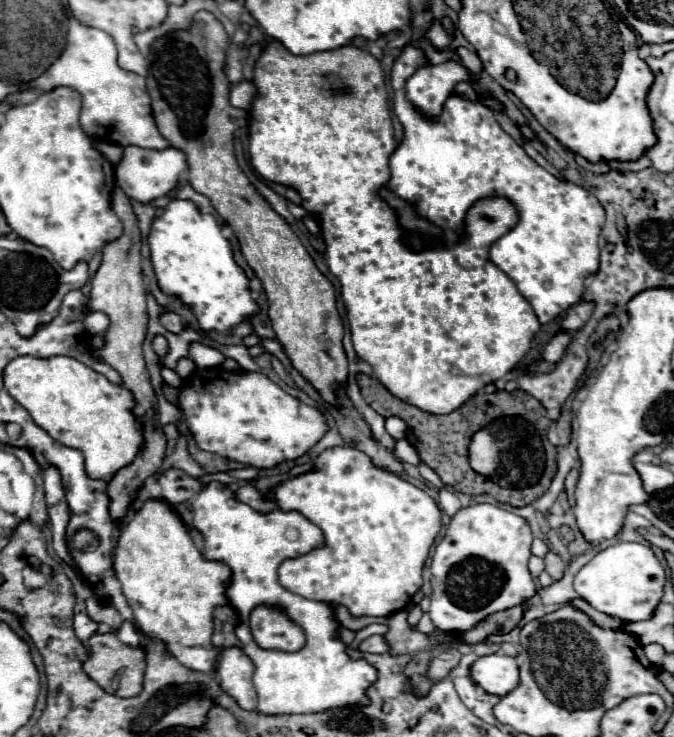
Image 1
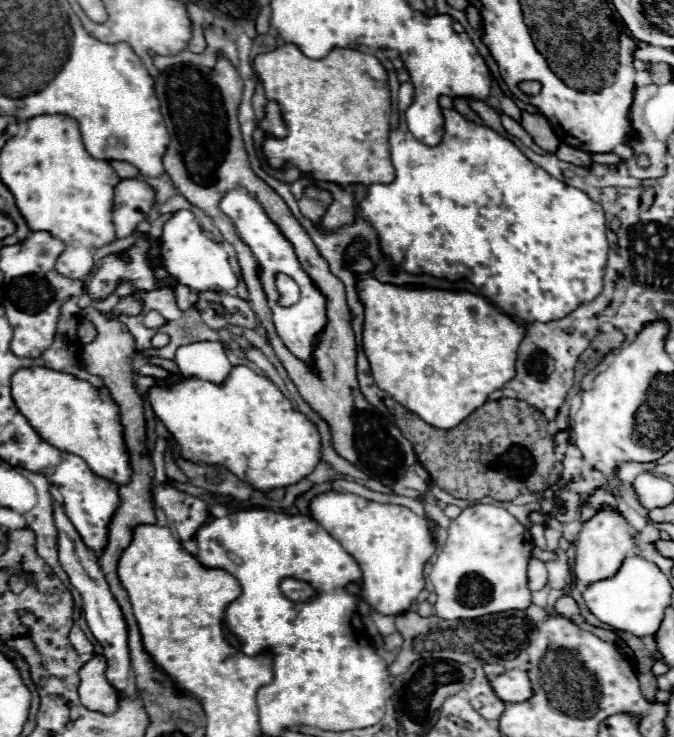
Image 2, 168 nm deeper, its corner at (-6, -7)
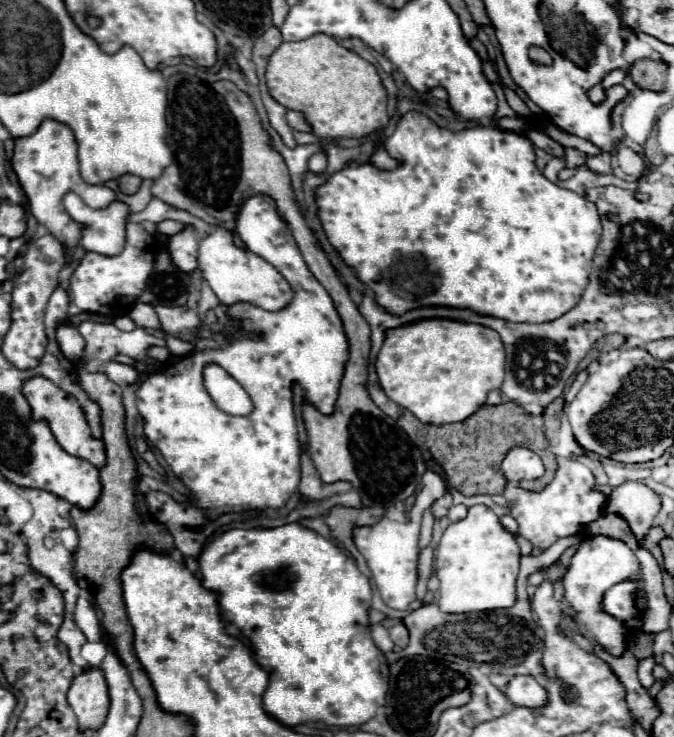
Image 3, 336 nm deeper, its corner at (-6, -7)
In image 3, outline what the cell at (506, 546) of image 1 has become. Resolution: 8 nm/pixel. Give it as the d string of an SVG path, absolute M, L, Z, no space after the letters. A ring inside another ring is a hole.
M486 505L468 509L468 517L450 523L436 549L436 575L440 579L438 607L444 613L488 611L498 607L512 607L516 603L516 575L520 549Z

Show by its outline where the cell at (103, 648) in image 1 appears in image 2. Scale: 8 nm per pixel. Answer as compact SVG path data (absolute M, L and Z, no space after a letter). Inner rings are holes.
M94 655L80 669L80 701L92 711L114 713L120 707L120 693L106 679L106 659L104 655Z

